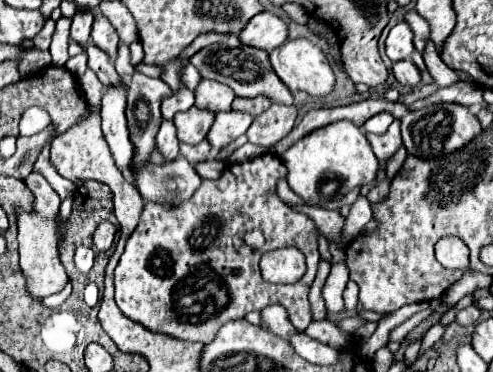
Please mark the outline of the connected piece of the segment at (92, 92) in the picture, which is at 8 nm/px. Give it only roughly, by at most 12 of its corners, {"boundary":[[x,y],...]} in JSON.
{"boundary":[[93,72],[81,76],[89,104],[101,104],[103,84]]}

